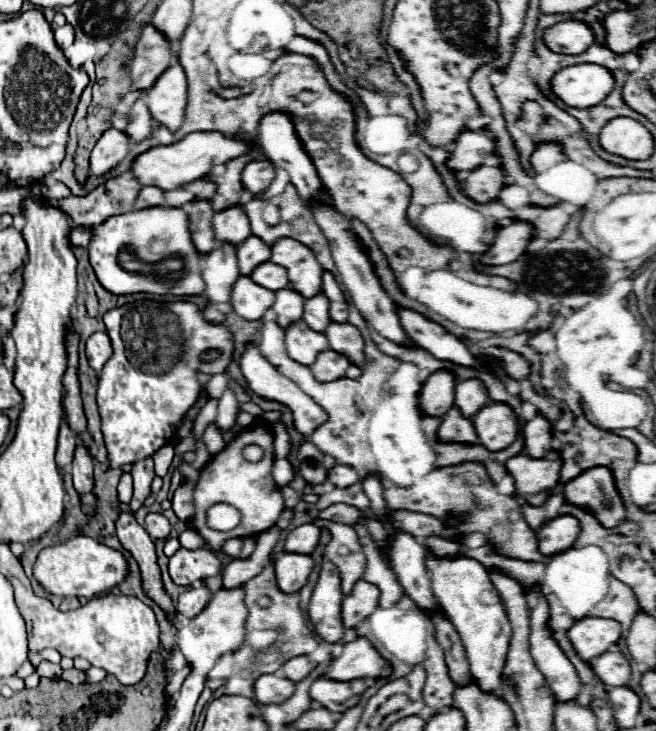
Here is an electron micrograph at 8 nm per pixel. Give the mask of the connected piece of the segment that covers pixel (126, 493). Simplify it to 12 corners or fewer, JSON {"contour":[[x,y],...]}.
{"contour":[[129,473],[119,481],[119,503],[129,503],[133,479]]}

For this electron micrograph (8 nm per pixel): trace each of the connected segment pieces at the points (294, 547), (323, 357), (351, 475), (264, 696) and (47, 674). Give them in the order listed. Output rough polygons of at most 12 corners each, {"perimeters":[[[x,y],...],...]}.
{"perimeters":[[[299,525],[287,535],[285,551],[311,555],[321,529]],[[333,349],[319,353],[311,371],[319,381],[343,377],[349,359]],[[335,465],[329,483],[349,487],[359,481],[359,473],[349,465]],[[261,675],[255,681],[259,703],[283,703],[295,683],[283,675]],[[43,661],[37,667],[40,677],[60,677],[59,664]]]}

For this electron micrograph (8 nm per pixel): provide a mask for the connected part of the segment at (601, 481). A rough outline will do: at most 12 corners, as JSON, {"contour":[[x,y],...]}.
{"contour":[[609,467],[565,483],[569,503],[605,527],[627,515]]}

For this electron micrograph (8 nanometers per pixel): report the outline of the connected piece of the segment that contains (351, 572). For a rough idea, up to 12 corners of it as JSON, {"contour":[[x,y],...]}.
{"contour":[[329,521],[333,539],[325,557],[351,593],[365,569],[365,555],[353,527]]}

